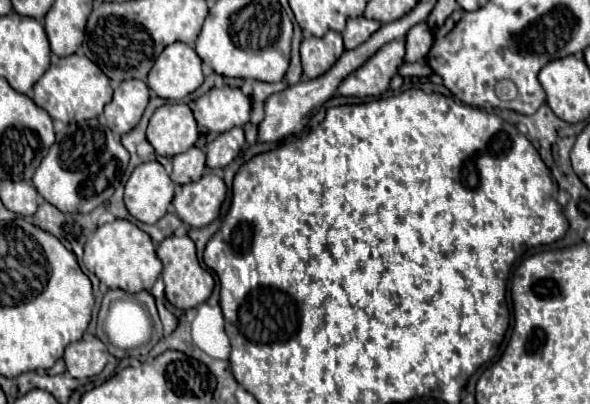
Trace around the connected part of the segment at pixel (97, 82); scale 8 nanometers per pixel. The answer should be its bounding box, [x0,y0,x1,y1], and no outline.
[33,54,113,122]

